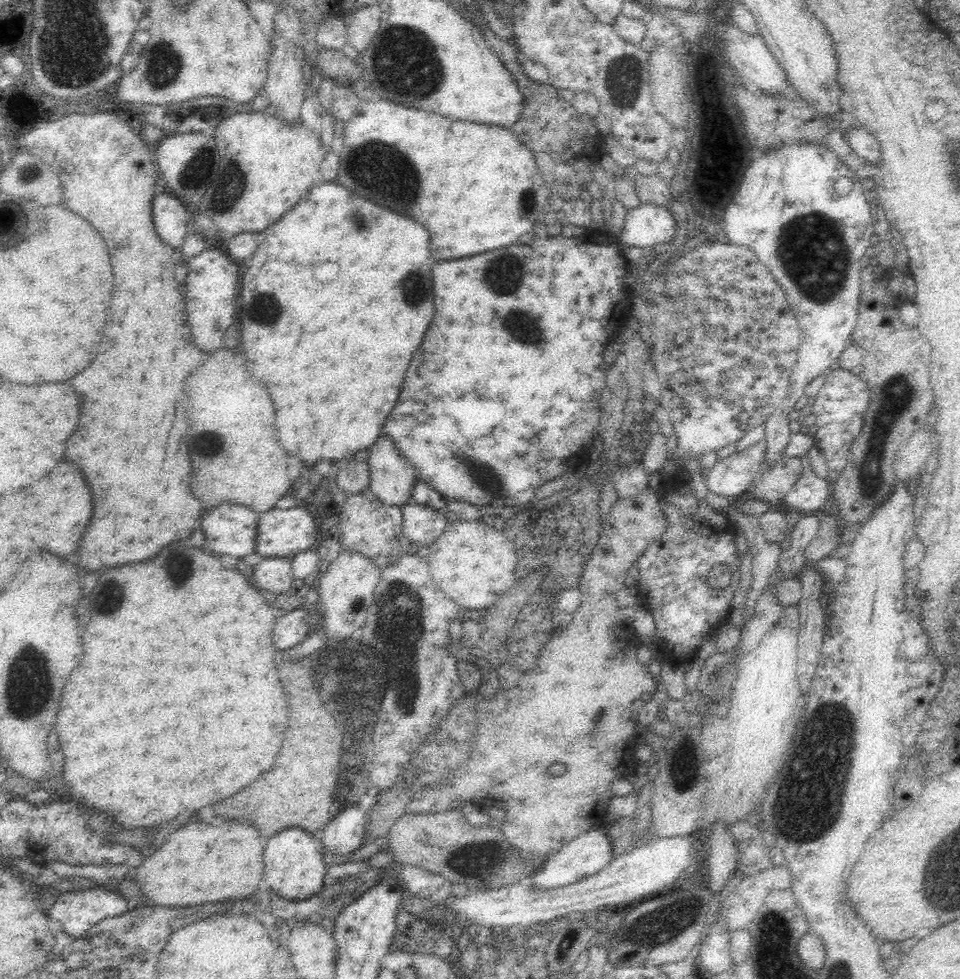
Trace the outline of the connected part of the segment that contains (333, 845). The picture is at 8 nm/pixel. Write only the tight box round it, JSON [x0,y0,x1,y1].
[320,804,368,856]

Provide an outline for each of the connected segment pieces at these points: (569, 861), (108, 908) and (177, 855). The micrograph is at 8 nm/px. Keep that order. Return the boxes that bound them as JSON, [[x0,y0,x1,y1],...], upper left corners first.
[[525,827,616,890],[48,887,127,939],[135,822,262,906]]

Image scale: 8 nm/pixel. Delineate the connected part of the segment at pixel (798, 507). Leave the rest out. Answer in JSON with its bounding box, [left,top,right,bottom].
[785,454,831,514]

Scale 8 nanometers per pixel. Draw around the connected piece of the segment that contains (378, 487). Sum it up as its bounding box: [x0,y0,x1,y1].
[367,436,416,506]

